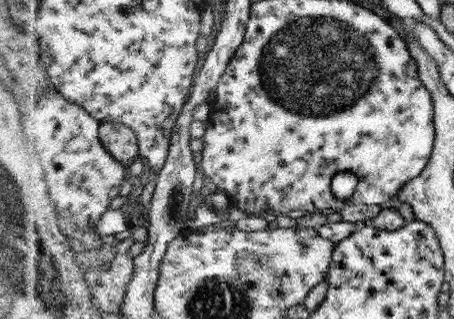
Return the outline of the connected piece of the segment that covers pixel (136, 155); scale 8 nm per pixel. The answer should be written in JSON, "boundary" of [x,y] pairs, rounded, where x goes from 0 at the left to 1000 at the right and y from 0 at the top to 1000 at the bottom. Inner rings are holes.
{"boundary":[[[251,382],[229,386],[222,401],[222,436],[262,505],[308,498],[306,433],[302,414],[286,395]]]}

